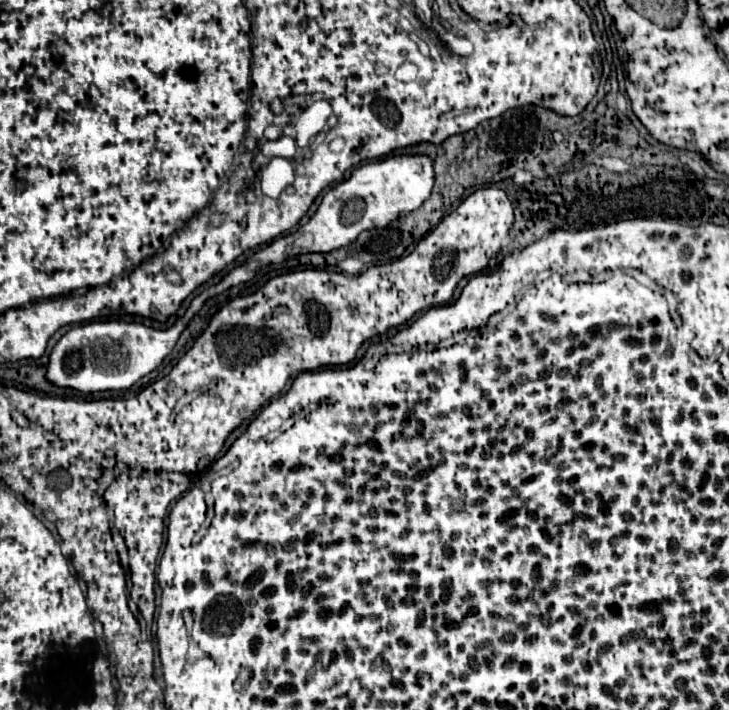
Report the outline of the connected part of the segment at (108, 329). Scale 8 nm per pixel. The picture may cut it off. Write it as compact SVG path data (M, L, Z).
M237 266L226 274L219 283L205 289L196 296L181 320L177 320L169 330L147 328L139 322L91 322L73 326L63 338L55 344L45 378L61 388L73 388L83 394L99 392L99 390L127 390L139 378L153 372L163 358L173 350L181 332L187 328L190 320L200 311L204 303L241 283L248 282L251 277L243 266Z

